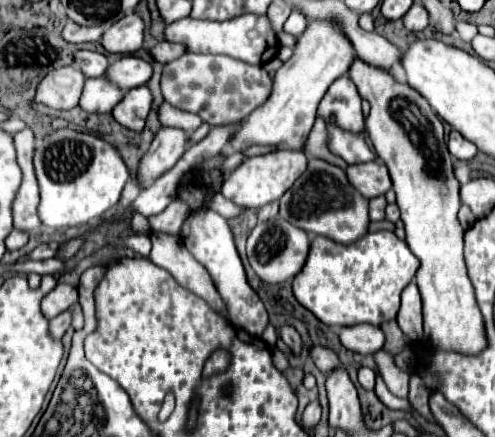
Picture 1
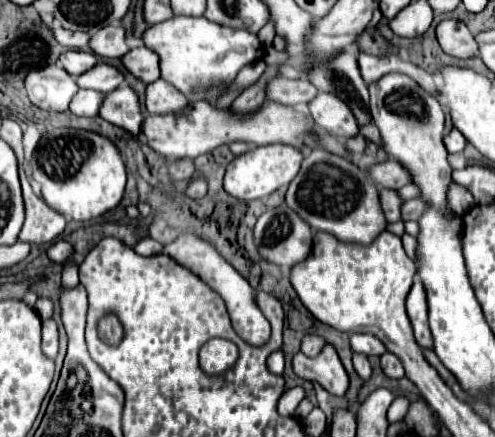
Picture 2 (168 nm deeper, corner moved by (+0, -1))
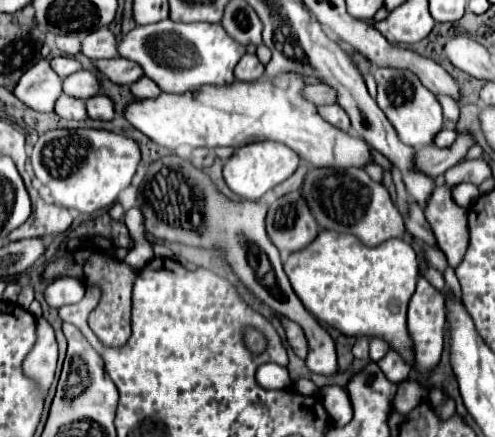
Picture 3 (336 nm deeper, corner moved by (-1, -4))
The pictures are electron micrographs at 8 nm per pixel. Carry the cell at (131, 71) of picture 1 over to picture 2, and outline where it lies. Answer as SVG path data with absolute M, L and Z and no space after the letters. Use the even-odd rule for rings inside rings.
M100 62L92 70L84 72L82 76L78 76L76 84L80 88L92 88L92 90L98 90L102 94L110 94L116 88L120 88L124 84L124 80L126 78L124 78L124 74L118 68Z

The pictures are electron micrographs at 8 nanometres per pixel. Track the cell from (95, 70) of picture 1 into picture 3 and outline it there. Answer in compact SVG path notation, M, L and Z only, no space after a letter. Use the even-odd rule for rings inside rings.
M55 57L49 63L51 63L51 69L55 69L55 73L61 79L65 79L67 75L71 75L71 73L75 73L75 71L81 69L81 65L75 59L71 59L71 57Z

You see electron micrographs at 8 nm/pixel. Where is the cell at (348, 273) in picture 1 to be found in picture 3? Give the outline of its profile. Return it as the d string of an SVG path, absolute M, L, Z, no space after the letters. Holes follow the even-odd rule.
M319 231L315 241L301 249L299 253L291 253L283 263L283 269L291 281L293 291L305 305L309 313L313 313L319 321L335 327L337 331L351 337L379 337L391 345L391 349L399 351L407 363L415 365L415 355L411 351L411 337L407 333L407 303L415 293L415 283L419 277L417 255L409 243L403 239L389 239L379 247L363 245L355 235L335 233L335 231Z

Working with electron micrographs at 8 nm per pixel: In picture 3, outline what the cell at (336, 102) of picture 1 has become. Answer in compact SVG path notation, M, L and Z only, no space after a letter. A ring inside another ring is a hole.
M325 105L325 107L319 107L319 115L329 121L331 125L343 129L343 131L349 131L351 125L349 125L349 117L347 113L339 107L339 105Z

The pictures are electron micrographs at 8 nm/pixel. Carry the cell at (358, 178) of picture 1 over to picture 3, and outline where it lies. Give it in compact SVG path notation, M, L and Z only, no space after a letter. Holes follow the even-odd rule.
M467 131L459 133L455 139L455 145L451 145L447 149L427 145L425 149L417 151L417 169L427 173L429 177L443 175L451 165L459 163L473 145L475 145L475 139Z

